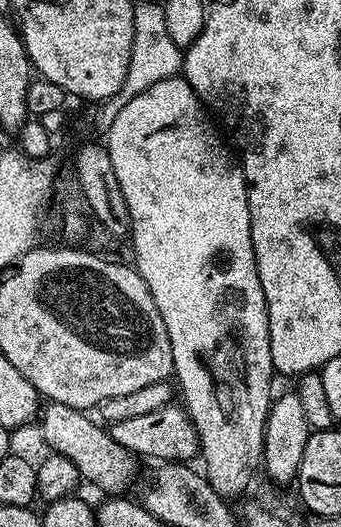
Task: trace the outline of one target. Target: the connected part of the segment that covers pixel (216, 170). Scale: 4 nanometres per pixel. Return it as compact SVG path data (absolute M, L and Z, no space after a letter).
M175 76L160 80L159 83L153 84L144 92L140 92L134 99L128 101L124 108L120 108L119 115L116 120L113 120L108 133L104 138L104 145L108 156L112 156L112 168L116 168L116 180L120 180L120 192L124 192L124 200L128 200L128 212L132 212L132 243L134 242L134 259L133 265L136 267L139 276L144 280L144 284L148 284L148 288L152 292L152 300L156 300L156 308L160 308L160 316L164 316L164 328L168 328L168 340L172 344L172 360L174 361L173 377L178 378L178 386L182 389L181 401L184 403L184 409L189 414L190 419L194 421L194 426L198 430L198 445L200 447L201 461L206 461L204 465L204 473L208 481L212 484L212 488L223 500L234 500L237 494L242 494L250 486L250 481L254 478L254 473L259 473L262 466L262 449L264 448L264 432L266 431L266 421L268 420L268 412L270 411L270 403L272 401L272 393L270 389L274 386L276 375L274 365L272 364L272 352L270 351L270 329L268 328L268 312L266 311L266 301L264 300L264 288L260 288L260 276L256 272L256 256L252 252L252 236L250 235L250 213L248 212L248 192L246 191L246 181L242 175L241 165L236 161L235 155L226 151L226 146L222 143L220 135L214 131L214 126L210 123L211 115L204 109L202 101L196 96L196 92L188 83L185 77Z

